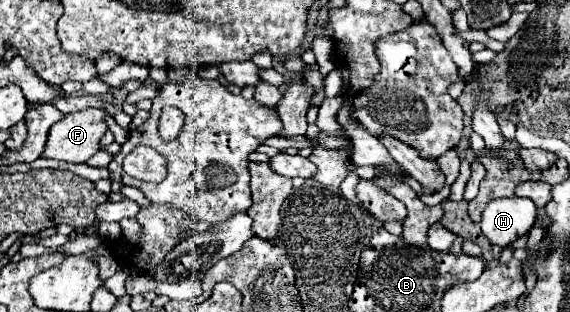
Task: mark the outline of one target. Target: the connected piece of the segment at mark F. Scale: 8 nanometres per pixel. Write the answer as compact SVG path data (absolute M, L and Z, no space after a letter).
M88 107L70 113L50 129L42 155L66 163L86 163L100 149L98 143L106 131L106 113L102 109Z

